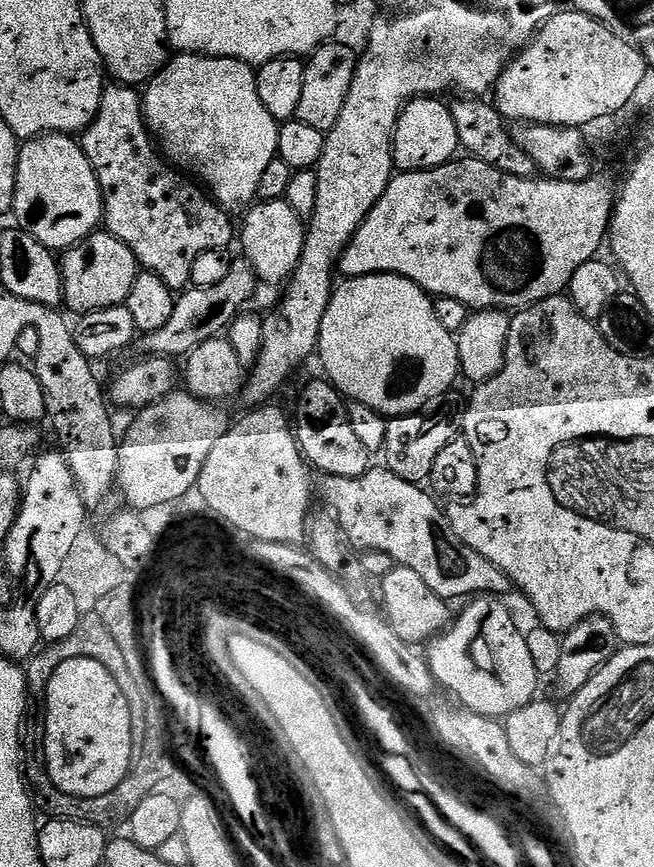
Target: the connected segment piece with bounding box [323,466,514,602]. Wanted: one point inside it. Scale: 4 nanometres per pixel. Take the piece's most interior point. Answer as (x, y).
(379, 512)

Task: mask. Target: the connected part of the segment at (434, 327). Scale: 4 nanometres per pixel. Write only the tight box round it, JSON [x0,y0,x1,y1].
[318,272,461,418]

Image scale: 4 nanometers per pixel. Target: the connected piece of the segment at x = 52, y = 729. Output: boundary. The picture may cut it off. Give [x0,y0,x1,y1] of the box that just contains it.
[44,656,134,800]

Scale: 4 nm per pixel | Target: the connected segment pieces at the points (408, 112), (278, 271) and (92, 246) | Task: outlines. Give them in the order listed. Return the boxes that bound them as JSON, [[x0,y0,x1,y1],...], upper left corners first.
[[392,96,461,173],[238,200,305,285],[59,230,138,314]]

